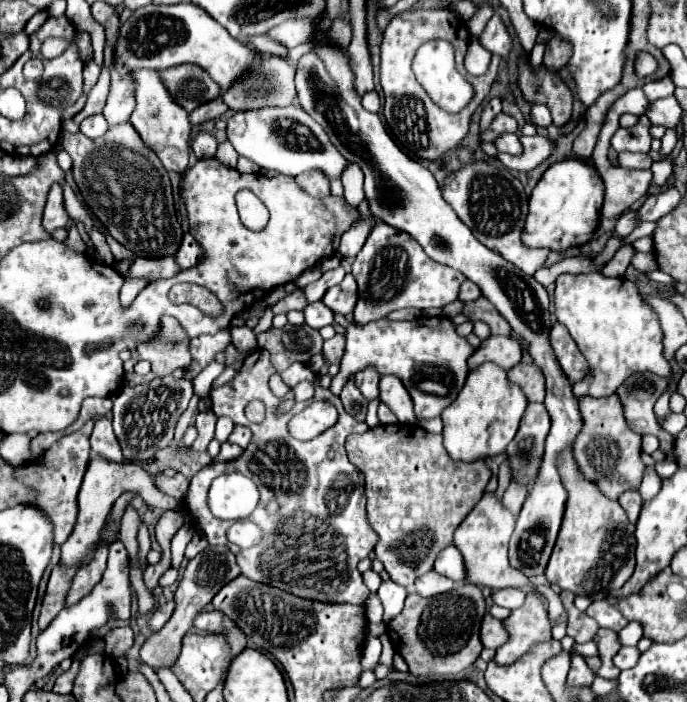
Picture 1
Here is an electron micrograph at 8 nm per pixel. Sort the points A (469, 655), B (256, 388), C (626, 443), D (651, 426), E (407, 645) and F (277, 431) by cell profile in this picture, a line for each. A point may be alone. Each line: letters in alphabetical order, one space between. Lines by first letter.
A E
B F
C
D

